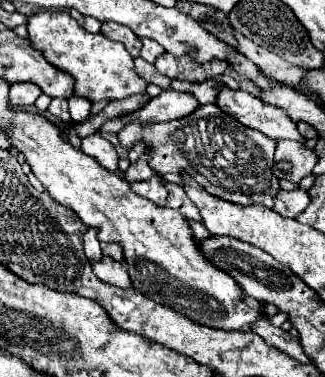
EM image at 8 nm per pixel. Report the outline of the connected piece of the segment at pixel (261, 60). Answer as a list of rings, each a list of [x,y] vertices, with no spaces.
[[[232,30],[236,40],[238,40],[238,50],[244,52],[244,56],[248,56],[254,64],[258,64],[258,68],[262,72],[266,72],[266,76],[282,82],[282,84],[290,84],[290,86],[300,86],[300,80],[306,76],[306,70],[282,60],[280,56],[268,52],[266,48],[254,44],[252,40],[248,40],[246,36],[242,36],[240,32]]]

